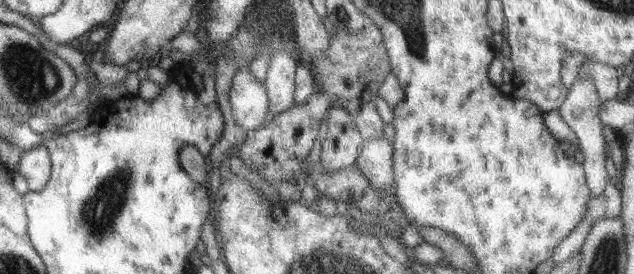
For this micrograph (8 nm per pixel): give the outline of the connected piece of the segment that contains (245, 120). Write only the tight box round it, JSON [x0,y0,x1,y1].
[228,66,270,132]

